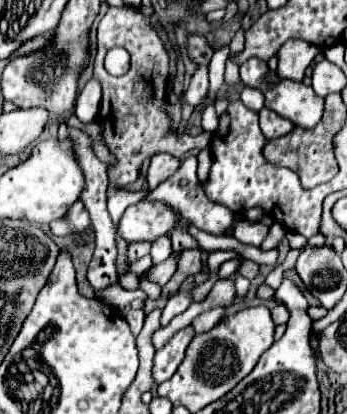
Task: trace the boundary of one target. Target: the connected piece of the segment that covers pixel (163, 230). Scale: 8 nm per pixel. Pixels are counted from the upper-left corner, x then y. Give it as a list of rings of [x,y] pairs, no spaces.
[[[140,201],[136,205],[130,205],[124,211],[124,215],[118,223],[118,235],[126,243],[156,241],[158,237],[172,231],[174,221],[176,221],[176,217],[166,203]]]

